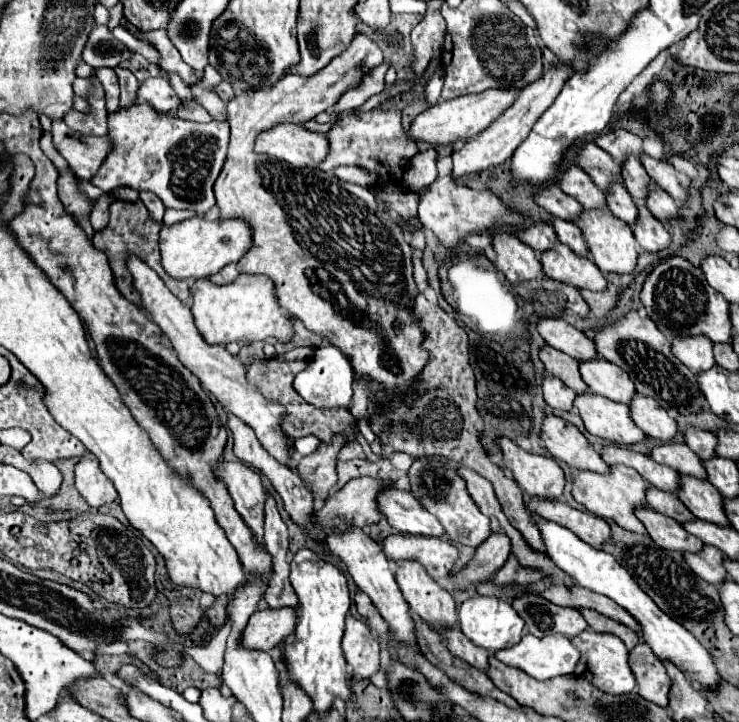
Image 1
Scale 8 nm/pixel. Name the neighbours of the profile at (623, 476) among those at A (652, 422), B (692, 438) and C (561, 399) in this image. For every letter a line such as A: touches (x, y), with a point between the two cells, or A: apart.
A: apart
B: apart
C: apart

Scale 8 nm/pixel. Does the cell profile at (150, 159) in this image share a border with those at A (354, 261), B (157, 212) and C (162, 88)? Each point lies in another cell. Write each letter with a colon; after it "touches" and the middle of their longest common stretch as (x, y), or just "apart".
A: touches (218, 174)
B: touches (156, 195)
C: touches (152, 107)

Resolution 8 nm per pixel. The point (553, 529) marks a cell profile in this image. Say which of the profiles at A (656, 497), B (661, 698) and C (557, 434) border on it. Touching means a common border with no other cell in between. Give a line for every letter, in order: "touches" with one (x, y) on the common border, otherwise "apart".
A: apart
B: touches (652, 651)
C: apart

